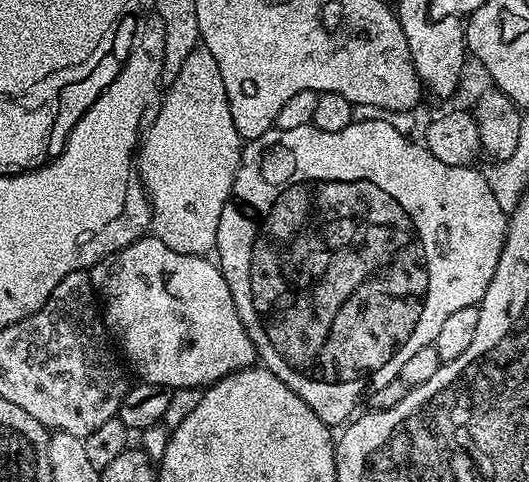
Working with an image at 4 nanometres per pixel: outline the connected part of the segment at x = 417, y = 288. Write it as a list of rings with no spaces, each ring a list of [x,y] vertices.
[[[380,120],[355,121],[344,128],[344,132],[320,132],[320,128],[313,124],[287,130],[272,128],[243,145],[234,193],[220,216],[216,262],[226,278],[240,320],[261,365],[284,380],[284,384],[288,384],[288,388],[292,388],[292,392],[296,392],[296,396],[300,396],[300,400],[304,400],[304,404],[308,404],[308,408],[312,408],[312,412],[316,412],[316,416],[331,428],[341,427],[355,413],[354,405],[361,398],[363,401],[368,391],[384,388],[388,380],[399,377],[404,364],[415,352],[434,345],[440,327],[452,312],[481,302],[484,292],[488,292],[488,284],[492,284],[504,248],[508,215],[496,204],[485,173],[470,166],[444,164],[436,160],[425,145],[418,143],[417,146],[410,141],[414,140],[398,132],[393,124]]]

